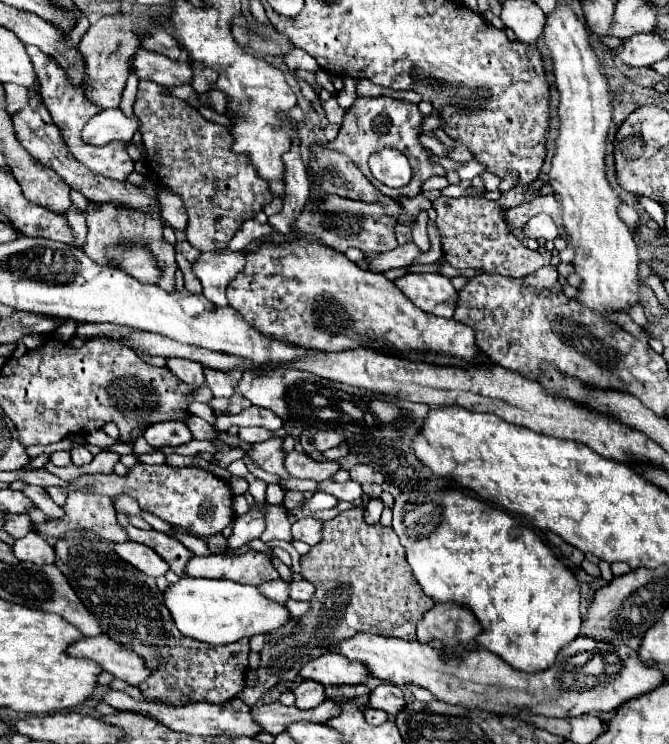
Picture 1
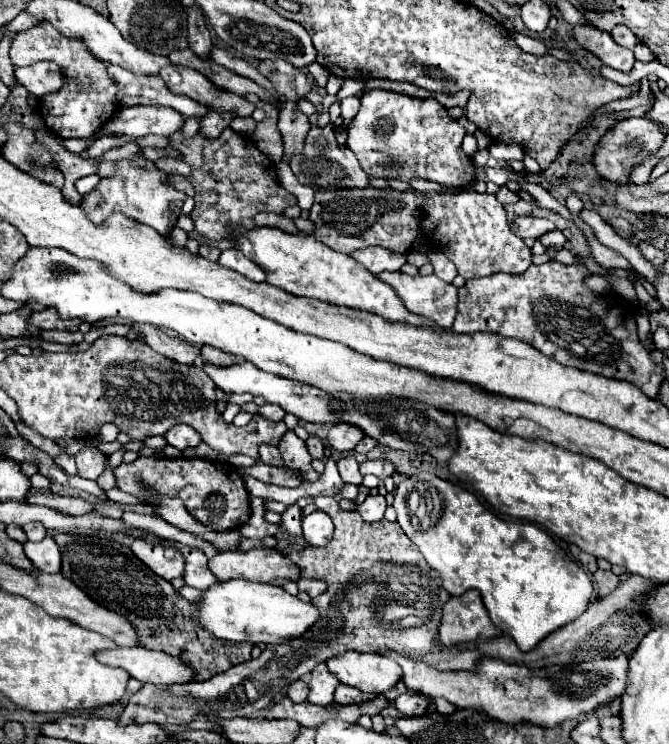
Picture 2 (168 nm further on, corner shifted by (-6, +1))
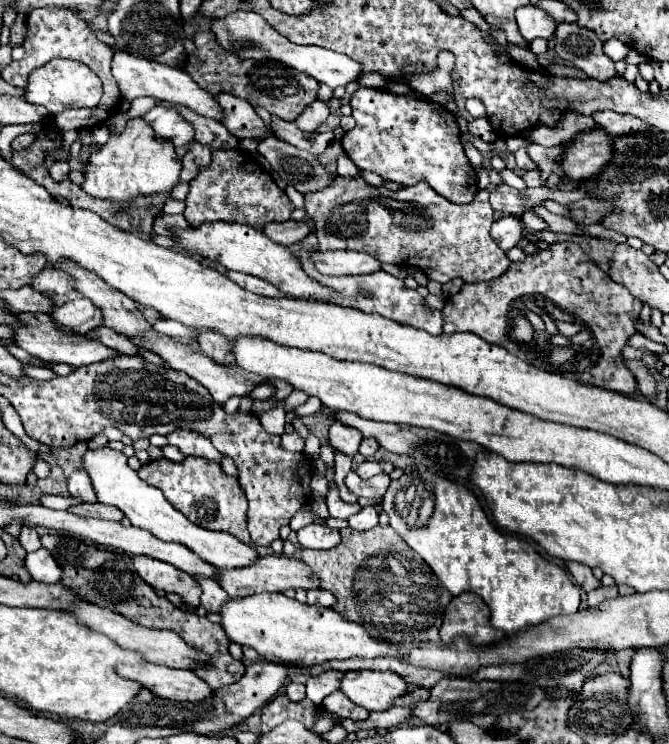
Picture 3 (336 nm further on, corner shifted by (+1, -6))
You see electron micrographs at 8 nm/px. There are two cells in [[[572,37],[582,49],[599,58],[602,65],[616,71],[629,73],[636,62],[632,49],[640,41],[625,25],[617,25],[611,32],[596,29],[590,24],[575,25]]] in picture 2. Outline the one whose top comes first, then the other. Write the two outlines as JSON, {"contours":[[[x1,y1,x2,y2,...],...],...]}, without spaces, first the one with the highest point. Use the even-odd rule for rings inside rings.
{"contours":[[[575,25,572,37,582,49,599,58,602,65,616,71,629,73,636,62,632,50,624,49,615,42,610,32,596,29,593,25]],[[617,25,611,30,610,35,624,49,632,50,640,42,631,29,628,29,625,25]]]}

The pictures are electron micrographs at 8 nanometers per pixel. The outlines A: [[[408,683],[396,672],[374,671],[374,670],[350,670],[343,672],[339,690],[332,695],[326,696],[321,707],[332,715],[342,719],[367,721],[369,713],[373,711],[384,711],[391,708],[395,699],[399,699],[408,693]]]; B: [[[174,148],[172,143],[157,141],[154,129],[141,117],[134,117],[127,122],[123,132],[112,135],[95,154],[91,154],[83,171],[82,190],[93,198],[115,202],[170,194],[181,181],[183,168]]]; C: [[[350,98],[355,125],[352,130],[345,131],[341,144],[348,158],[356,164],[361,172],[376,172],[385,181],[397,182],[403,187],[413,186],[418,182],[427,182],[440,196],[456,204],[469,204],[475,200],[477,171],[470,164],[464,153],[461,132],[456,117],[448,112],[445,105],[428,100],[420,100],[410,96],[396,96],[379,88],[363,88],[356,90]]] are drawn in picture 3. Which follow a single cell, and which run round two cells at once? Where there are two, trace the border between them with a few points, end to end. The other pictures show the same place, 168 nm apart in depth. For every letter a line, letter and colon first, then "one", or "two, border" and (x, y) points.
A: two, border (339, 691), (354, 702), (369, 712)
B: one
C: one

